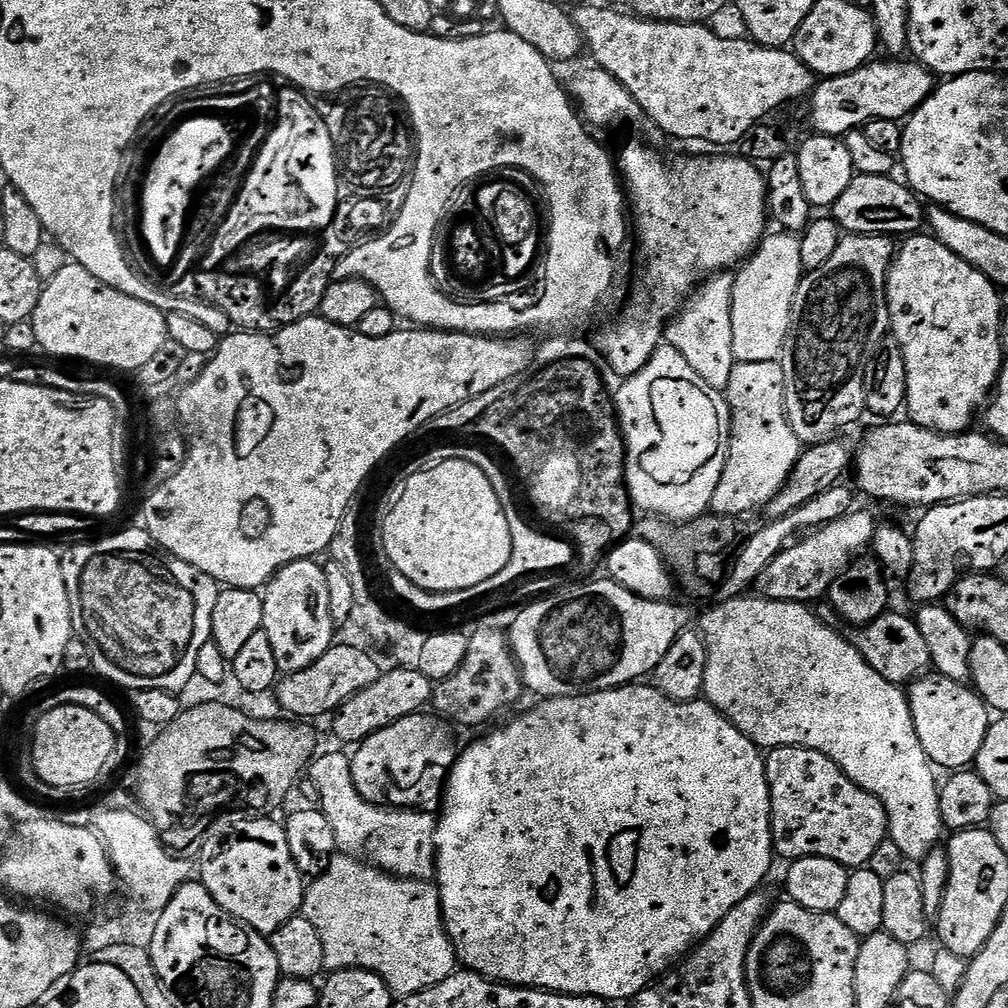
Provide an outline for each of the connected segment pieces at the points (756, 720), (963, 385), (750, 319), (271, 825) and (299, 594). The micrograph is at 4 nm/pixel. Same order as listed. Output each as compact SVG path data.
M744 594L737 600L728 601L725 604L717 604L710 607L704 616L704 628L702 635L704 644L708 648L708 661L706 662L706 678L704 679L703 699L715 706L723 716L742 734L749 736L757 748L771 750L774 748L809 748L818 750L832 759L846 775L862 790L874 794L884 803L884 809L888 815L888 835L890 841L898 846L901 857L906 861L924 861L925 858L941 843L940 832L945 831L944 819L940 813L940 790L941 785L936 784L937 769L930 763L926 750L922 750L922 742L918 742L918 730L914 730L914 718L910 714L908 697L905 689L899 684L886 682L862 654L843 635L835 631L835 627L822 623L811 607L802 604L791 604L781 600L767 600L756 594Z
M931 234L909 235L899 245L898 251L888 269L888 283L886 285L886 299L888 301L888 313L892 319L890 325L891 335L895 343L902 350L902 358L906 362L906 374L908 375L908 399L906 401L906 412L909 412L911 423L930 429L931 432L967 432L973 427L972 419L985 407L990 393L996 387L996 381L1000 379L1000 370L1005 367L1004 352L1005 345L1000 343L1000 305L1002 303L1001 293L992 281L987 280L978 269L967 264L958 254L954 254L942 242Z
M792 234L779 235L765 235L760 247L735 273L732 294L733 354L739 362L780 360L780 351L790 340L792 307L800 292L800 279L806 276L806 271L800 253L800 240Z
M248 818L244 828L236 832L236 840L224 844L220 852L212 856L201 870L199 879L202 881L208 893L234 917L244 924L250 925L254 930L271 934L277 932L283 924L290 922L304 907L304 894L306 880L303 880L302 869L296 865L296 859L292 856L288 834L283 823L275 824L272 818Z
M315 559L290 562L268 581L263 589L264 627L262 631L274 646L276 667L281 673L306 670L330 649L336 636L337 617L332 615L326 574Z

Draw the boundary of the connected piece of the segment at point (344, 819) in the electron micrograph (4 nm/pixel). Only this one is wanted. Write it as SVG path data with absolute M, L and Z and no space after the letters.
M328 752L317 755L310 765L310 782L318 786L318 808L334 826L339 851L365 852L375 867L410 880L428 880L436 870L437 817L420 810L397 810L370 803L354 786L349 753Z

